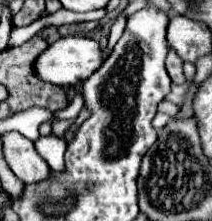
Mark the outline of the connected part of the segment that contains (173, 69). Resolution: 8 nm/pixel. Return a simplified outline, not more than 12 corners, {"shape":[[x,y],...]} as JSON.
{"shape":[[170,49],[166,57],[166,71],[172,83],[186,81],[182,73],[184,61]]}

